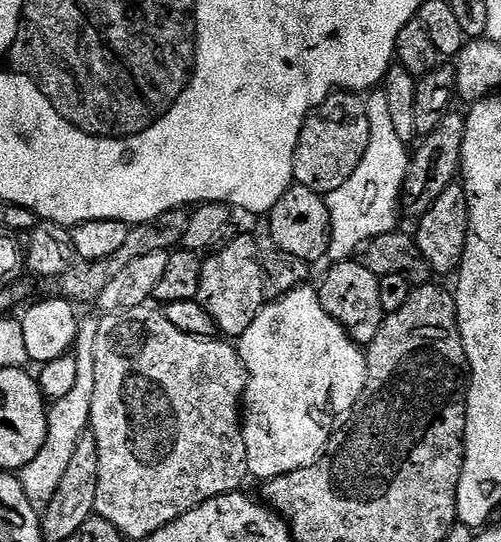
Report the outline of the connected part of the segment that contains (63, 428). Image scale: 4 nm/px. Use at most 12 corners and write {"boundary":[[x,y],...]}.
{"boundary":[[98,316],[77,325],[72,390],[47,411],[43,449],[22,467],[38,513],[51,505],[95,397]]}

